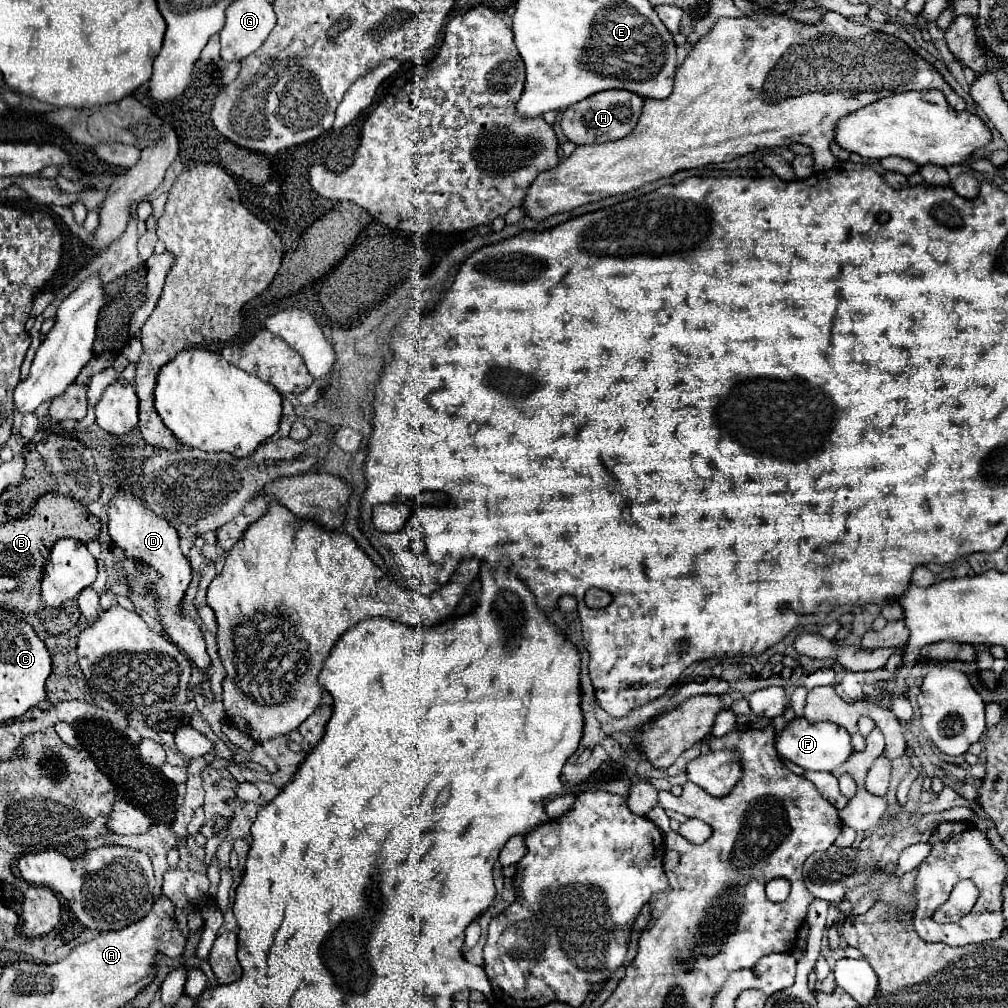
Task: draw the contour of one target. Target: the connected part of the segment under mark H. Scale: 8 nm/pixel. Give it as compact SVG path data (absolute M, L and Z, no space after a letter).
M600 91L592 95L590 99L584 99L580 103L574 103L574 107L568 107L562 115L562 131L564 135L576 143L576 145L592 145L592 143L608 143L626 137L634 125L640 119L644 99L634 95L632 91Z

